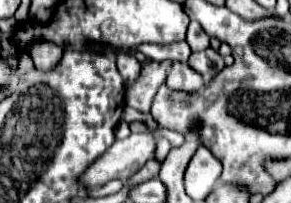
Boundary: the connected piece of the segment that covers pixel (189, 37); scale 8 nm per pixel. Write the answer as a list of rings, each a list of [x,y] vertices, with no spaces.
[[[194,20],[190,22],[188,26],[188,34],[186,34],[186,42],[190,44],[192,52],[200,52],[200,50],[206,50],[210,46],[210,38],[208,34],[200,28],[200,24],[196,24]]]

